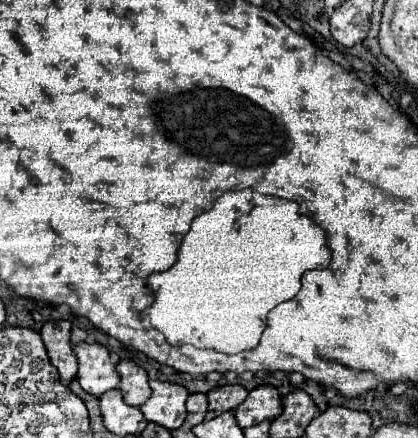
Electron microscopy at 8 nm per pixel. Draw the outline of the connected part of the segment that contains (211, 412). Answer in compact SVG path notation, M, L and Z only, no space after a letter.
M218 386L208 392L208 412L206 420L212 420L214 416L234 410L242 400L248 396L246 388L242 386Z

